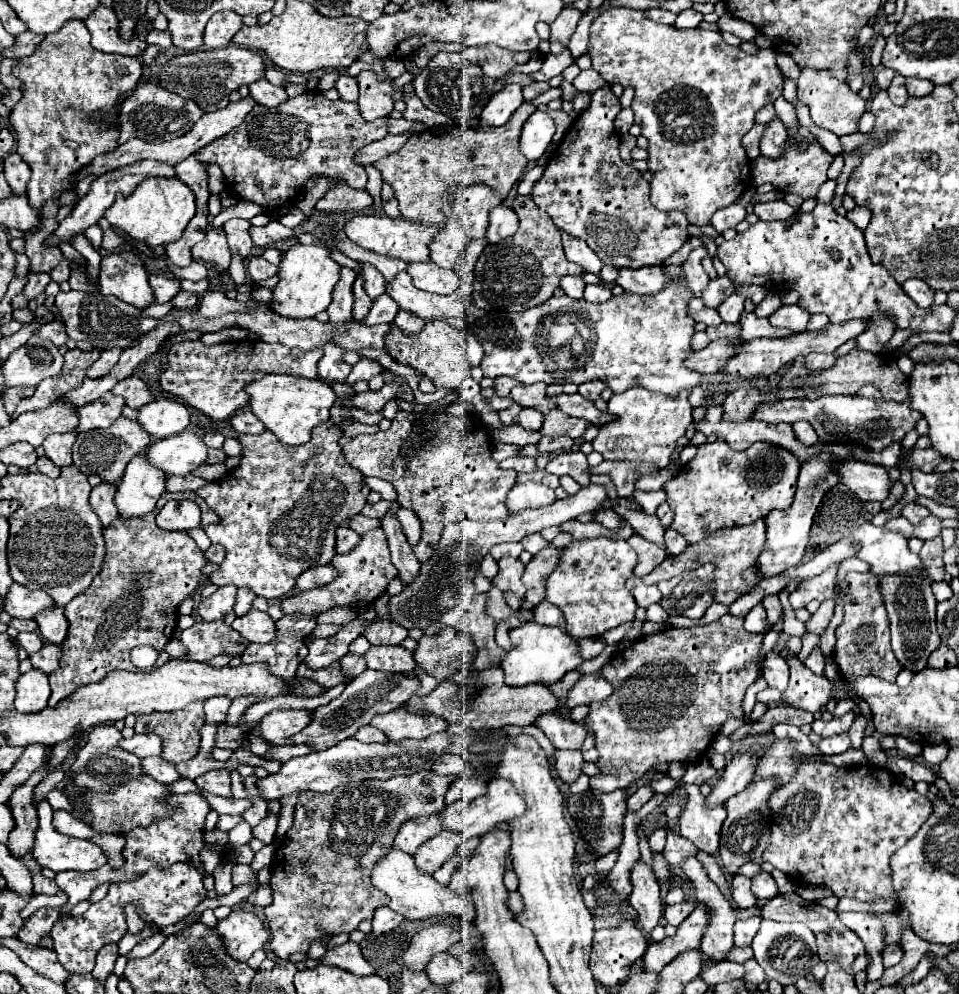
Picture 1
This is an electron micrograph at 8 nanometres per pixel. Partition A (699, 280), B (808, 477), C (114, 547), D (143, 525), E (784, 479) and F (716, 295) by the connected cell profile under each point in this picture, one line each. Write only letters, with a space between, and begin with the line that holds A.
A
B
C D
E
F

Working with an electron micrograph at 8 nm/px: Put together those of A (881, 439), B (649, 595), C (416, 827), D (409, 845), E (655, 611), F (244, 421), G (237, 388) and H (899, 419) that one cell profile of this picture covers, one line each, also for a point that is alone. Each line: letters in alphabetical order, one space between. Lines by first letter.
A H
B
C D
E
F
G

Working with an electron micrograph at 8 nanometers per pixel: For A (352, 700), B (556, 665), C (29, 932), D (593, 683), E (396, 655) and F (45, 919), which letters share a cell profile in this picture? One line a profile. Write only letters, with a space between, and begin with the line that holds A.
A
B
C F
D
E

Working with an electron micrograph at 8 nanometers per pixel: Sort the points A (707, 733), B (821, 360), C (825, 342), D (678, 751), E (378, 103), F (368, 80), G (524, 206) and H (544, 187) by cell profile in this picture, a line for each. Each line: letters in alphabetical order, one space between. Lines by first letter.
A D
B
C
E F
G
H

